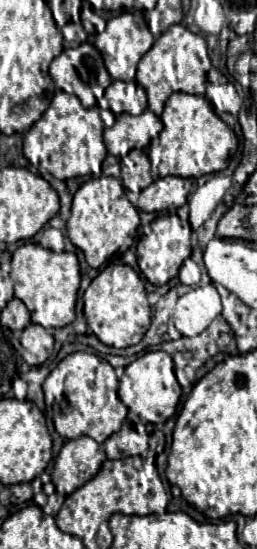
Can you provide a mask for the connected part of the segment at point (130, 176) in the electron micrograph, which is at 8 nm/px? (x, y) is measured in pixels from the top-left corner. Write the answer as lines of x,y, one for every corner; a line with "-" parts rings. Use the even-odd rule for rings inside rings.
133,149
120,164
123,186
128,191
139,193
152,183
150,160
145,150

